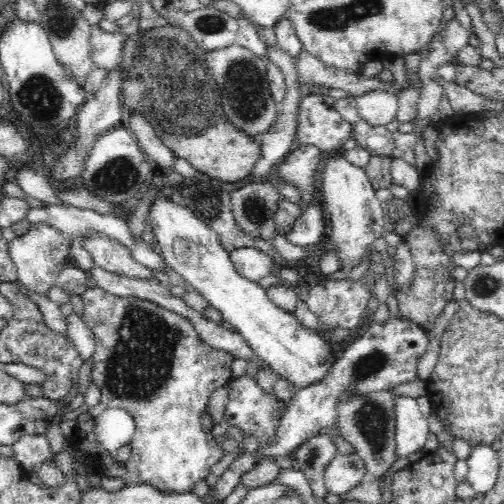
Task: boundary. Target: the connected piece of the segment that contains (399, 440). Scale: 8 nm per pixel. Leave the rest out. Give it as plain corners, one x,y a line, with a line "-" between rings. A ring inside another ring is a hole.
404,395
394,396
395,448
399,458
422,451
426,436
430,432
428,420
420,413
416,399

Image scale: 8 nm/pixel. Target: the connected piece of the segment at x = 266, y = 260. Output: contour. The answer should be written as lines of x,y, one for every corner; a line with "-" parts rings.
240,248
230,254
236,273
252,283
279,270
279,264
264,252
254,248

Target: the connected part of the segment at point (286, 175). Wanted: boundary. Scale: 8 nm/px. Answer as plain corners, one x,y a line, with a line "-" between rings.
298,145
278,166
278,178
288,182
300,190
306,202
300,206
308,206
316,194
316,180
320,174
322,164
322,151
316,146

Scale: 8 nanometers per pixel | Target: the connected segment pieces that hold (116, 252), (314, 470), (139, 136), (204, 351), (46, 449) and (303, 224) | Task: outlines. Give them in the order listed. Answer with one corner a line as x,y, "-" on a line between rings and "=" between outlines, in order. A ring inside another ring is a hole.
88,236
88,238
80,239
83,249
86,249
92,255
94,265
136,279
156,279
153,277
153,272
146,266
138,264
134,258
131,258
128,248
123,244
113,240
110,236
=
336,424
321,428
314,436
305,440
294,451
294,460
300,464
300,471
306,475
315,498
324,500
326,493
324,476
333,456
338,454
334,438
339,435
=
131,114
125,125
134,133
140,148
156,168
165,173
174,173
172,150
157,138
152,126
144,118
=
98,286
87,288
85,292
80,295
80,298
82,298
84,306
81,317
82,321
86,324
86,327
90,328
90,331
94,334
94,341
96,341
95,351
93,357
91,358
93,366
90,374
90,380
94,382
98,388
100,388
101,399
99,404
92,406
92,408
88,411
79,415
77,418
78,429
70,436
70,441
73,445
79,448
80,451
86,452
86,456
88,456
88,458
92,456
92,458
96,458
98,462
102,462
102,474
106,474
106,477
122,476
126,482
150,484
164,493
185,493
192,491
194,484
196,484
199,480
205,480
205,478
210,474
210,469
212,466
218,463
226,454
222,451
222,446
216,443
214,436
210,432
206,432
204,430
202,415
206,410
208,398
211,396
212,392
218,388
225,387
230,378
232,378
231,364
235,356
229,352
215,349
208,343
204,342
204,340
201,340
199,334
196,333
196,330
186,318
180,317
178,314
171,312
171,310
160,307
160,305
152,303
146,299
116,296
106,292
-
110,408
121,408
122,410
129,412
135,422
136,430
132,440
129,442
132,456
130,456
128,462
124,462
124,464
116,462
114,455
104,449
102,445
98,444
96,436
93,434
96,418
98,418
98,415
101,412
104,412
104,410
110,410
=
22,435
13,445
13,458
28,474
51,460
51,448
44,435
=
321,204
306,208
294,222
292,229
283,236
297,246
314,245
325,240
326,216
322,214

